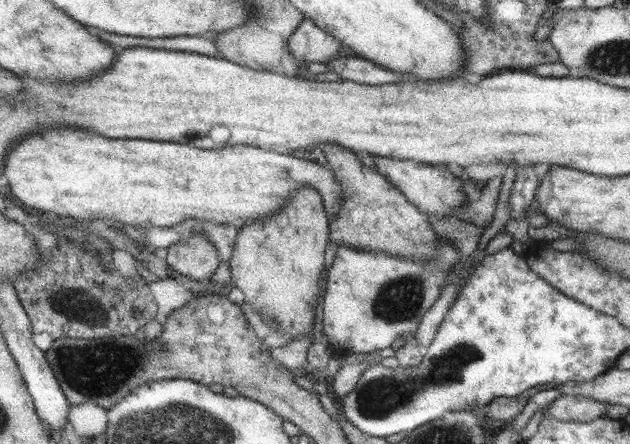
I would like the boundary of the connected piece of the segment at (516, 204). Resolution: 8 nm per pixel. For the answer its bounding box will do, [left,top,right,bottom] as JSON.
[508,164,539,219]

